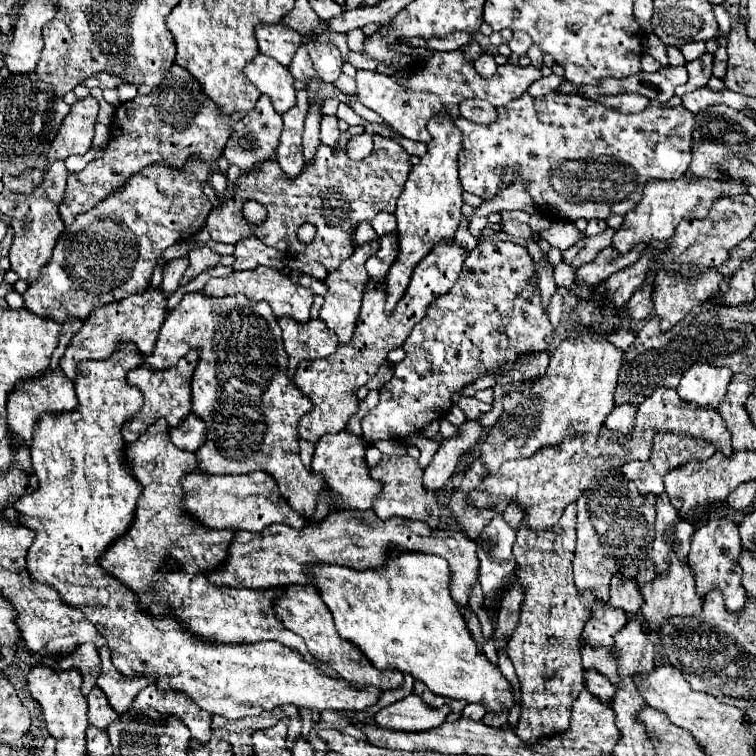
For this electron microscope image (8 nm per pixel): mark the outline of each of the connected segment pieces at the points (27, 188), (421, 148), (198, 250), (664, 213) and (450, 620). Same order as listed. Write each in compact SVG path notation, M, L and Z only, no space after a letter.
M29 169L19 177L5 175L1 181L3 181L3 187L13 193L33 193L33 189L37 189L37 185L43 181L43 173L37 169Z
M401 137L401 139L399 139L399 143L401 143L401 147L403 147L409 155L423 155L423 153L425 153L425 149L427 149L427 145L425 145L425 143L411 141L411 139L405 139L405 137Z
M205 245L191 249L189 251L189 267L181 279L181 285L187 285L197 275L201 275L201 273L205 273L217 265L233 265L233 255L217 255L215 251L211 251Z
M681 177L675 181L649 181L645 185L641 203L625 215L621 229L615 233L613 249L617 249L619 253L629 253L639 243L649 245L651 241L665 241L671 237L671 233L675 231L679 221L705 217L709 213L709 207L713 205L713 201L717 201L719 197L732 197L745 193L747 193L745 184L737 180L723 181L701 178L693 181L693 179Z
M395 551L381 569L353 571L349 567L337 565L315 567L311 569L311 575L315 577L315 587L319 589L325 605L333 613L337 633L341 633L343 639L353 641L377 669L399 669L401 673L409 673L413 679L423 681L433 693L441 697L479 703L485 707L485 711L491 713L511 711L517 705L511 683L503 677L499 667L477 649L477 643L467 629L465 617L449 593L449 565L441 557Z

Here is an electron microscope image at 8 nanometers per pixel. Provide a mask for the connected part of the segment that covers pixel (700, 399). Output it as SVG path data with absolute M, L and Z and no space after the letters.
M693 365L677 387L681 401L695 403L697 407L719 409L725 399L727 385L731 381L731 371L713 365Z

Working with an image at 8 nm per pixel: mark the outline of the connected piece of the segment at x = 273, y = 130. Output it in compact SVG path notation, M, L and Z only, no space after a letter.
M261 95L255 109L249 111L243 119L239 119L235 123L235 129L233 129L229 141L227 141L225 149L223 149L223 157L229 161L229 165L237 165L243 171L243 175L251 173L263 161L275 159L275 151L277 151L277 145L279 145L281 131L283 131L281 115L275 113L269 97Z

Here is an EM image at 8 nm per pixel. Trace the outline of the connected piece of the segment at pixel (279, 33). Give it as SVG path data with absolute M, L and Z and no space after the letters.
M257 25L255 37L259 43L259 51L263 55L273 57L281 65L289 67L289 61L301 47L301 35L293 29L279 25Z

